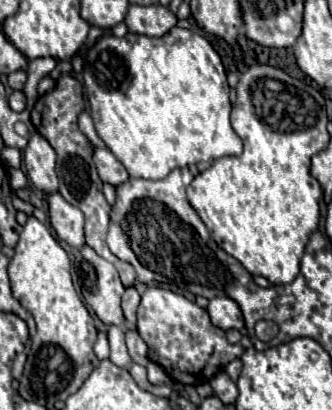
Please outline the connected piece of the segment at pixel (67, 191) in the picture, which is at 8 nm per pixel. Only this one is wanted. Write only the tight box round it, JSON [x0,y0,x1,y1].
[30,75,136,287]

